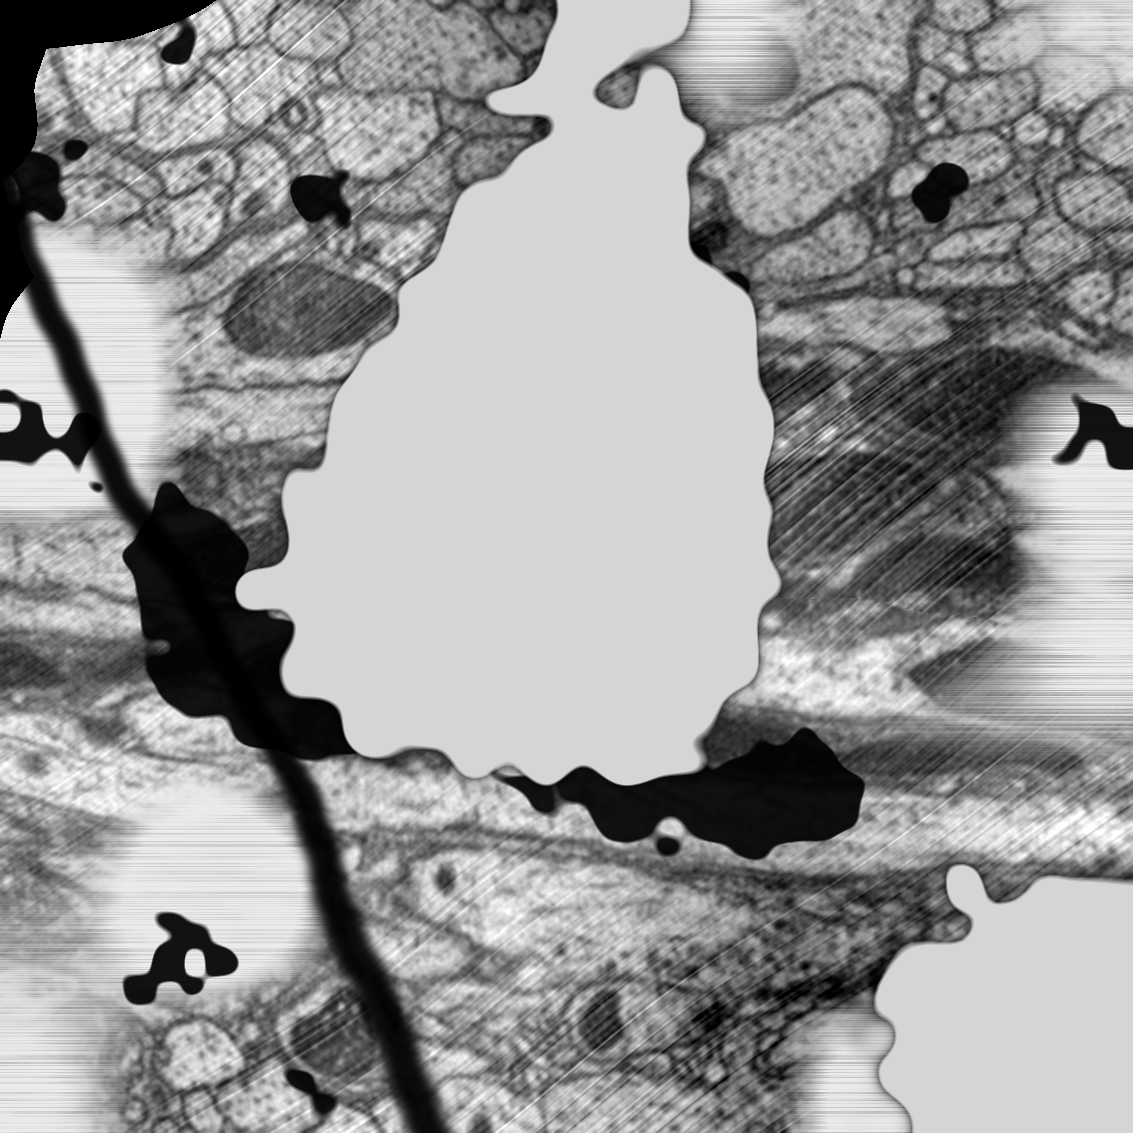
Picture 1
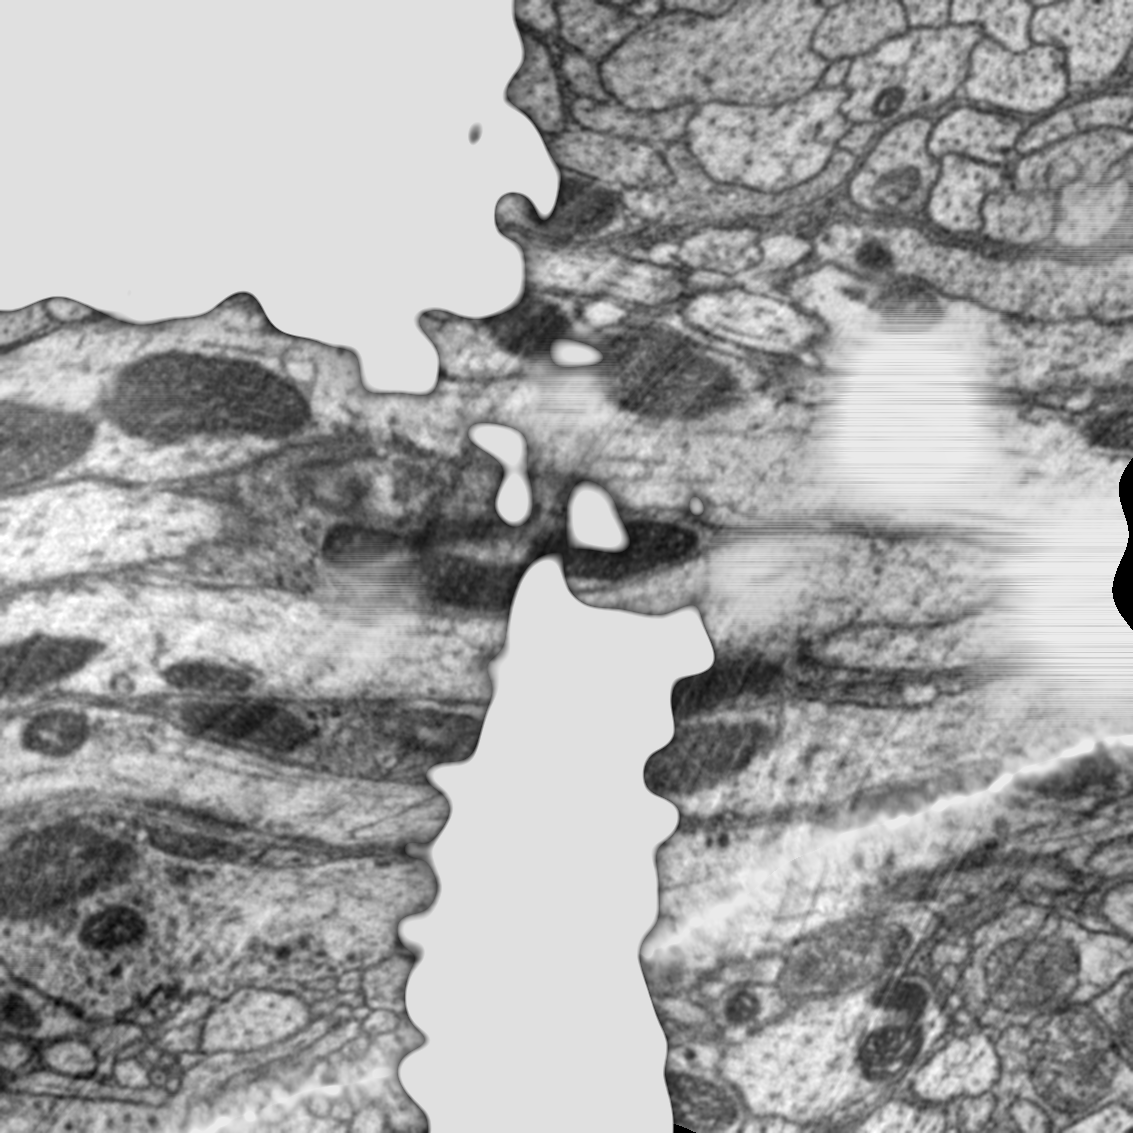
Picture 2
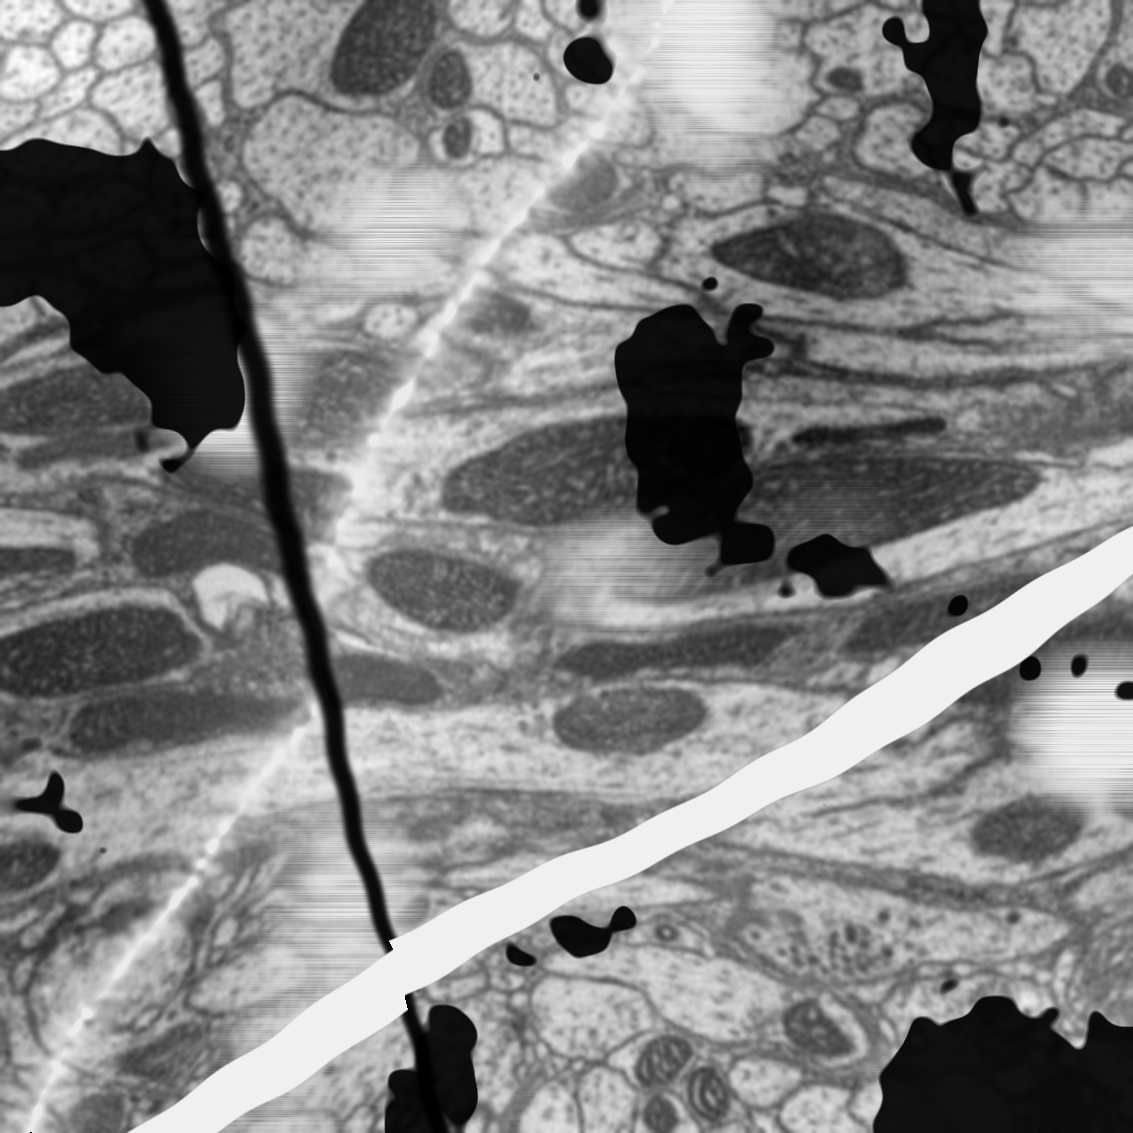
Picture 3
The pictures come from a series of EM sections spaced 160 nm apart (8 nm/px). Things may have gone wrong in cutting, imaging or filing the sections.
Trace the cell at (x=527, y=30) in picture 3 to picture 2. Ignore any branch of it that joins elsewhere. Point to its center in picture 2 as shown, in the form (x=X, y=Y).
(x=529, y=6)

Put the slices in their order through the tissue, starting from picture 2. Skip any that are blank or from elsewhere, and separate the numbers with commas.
2, 1, 3

